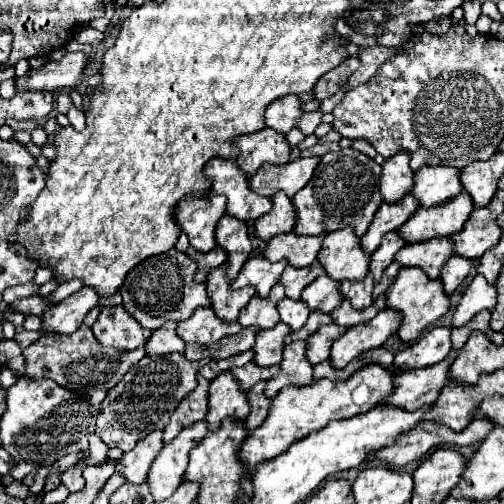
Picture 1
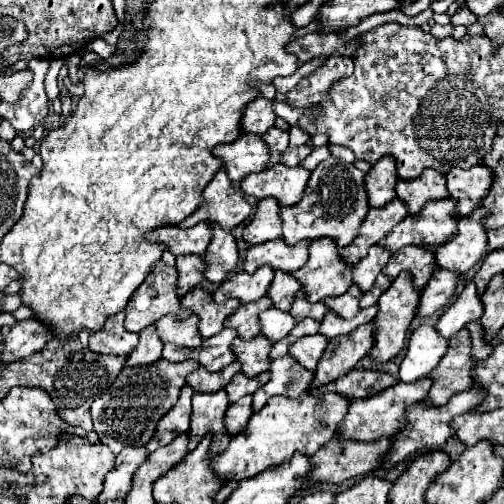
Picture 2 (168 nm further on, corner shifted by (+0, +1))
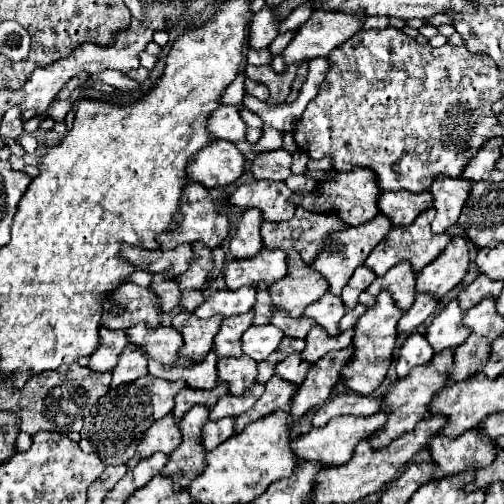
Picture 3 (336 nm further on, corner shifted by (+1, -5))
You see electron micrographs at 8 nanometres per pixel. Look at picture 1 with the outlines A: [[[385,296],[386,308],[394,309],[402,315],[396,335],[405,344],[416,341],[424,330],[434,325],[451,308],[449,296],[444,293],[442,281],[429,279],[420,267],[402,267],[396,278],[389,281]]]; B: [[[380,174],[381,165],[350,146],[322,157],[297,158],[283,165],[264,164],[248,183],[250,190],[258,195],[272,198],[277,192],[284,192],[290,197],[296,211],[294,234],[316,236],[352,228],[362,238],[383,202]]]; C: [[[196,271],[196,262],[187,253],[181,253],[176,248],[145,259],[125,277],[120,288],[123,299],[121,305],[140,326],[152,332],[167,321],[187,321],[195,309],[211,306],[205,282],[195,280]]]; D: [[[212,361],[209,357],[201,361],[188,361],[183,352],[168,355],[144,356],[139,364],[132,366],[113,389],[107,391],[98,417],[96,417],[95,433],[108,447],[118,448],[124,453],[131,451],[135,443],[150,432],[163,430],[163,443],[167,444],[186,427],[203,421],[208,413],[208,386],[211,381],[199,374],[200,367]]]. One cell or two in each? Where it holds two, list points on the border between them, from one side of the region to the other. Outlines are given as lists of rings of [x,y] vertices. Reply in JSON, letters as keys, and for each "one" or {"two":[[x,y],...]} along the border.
{"A":"one","B":{"two":[[319,157],[310,179],[292,199]]},"C":"one","D":{"two":[[198,373],[196,375],[197,385],[170,413],[163,429]]}}

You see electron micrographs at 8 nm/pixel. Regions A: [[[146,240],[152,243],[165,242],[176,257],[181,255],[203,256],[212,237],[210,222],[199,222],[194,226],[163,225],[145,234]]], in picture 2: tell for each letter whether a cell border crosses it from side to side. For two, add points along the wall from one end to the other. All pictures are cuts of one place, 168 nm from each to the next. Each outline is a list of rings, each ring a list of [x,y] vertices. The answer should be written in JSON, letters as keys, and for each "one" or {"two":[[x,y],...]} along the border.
{"A":"one"}

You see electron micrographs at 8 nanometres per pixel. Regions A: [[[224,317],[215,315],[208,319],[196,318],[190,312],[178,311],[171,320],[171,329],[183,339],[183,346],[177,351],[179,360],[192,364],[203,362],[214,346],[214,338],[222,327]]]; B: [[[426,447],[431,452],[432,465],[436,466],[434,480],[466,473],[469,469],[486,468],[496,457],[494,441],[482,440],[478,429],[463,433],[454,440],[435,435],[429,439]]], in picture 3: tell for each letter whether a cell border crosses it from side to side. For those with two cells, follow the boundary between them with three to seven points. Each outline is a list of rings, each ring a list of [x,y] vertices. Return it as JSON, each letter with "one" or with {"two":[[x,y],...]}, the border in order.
{"A":"one","B":"one"}

